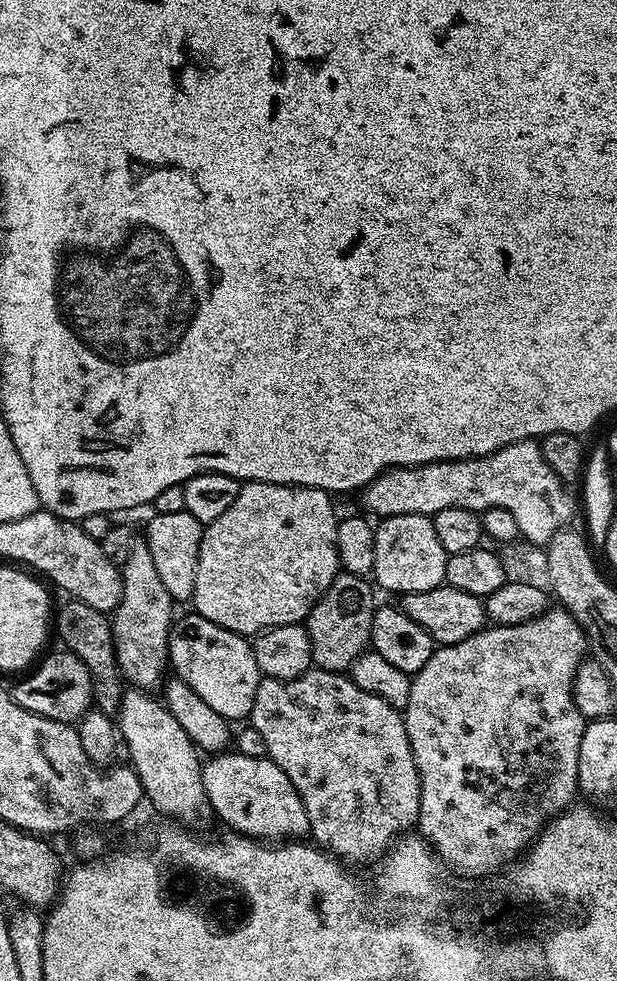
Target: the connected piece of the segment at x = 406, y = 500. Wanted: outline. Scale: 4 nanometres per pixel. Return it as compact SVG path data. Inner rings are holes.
M523 440L510 446L502 446L502 450L473 460L443 460L437 464L423 464L417 468L389 468L362 489L362 497L364 496L363 511L376 518L398 514L433 517L438 510L446 510L450 506L462 506L466 510L482 513L487 508L502 506L502 510L510 510L510 514L514 514L524 540L547 546L550 538L554 538L554 534L558 534L560 529L571 521L568 519L572 516L572 504L568 501L567 491L569 492L569 489L564 481L558 478L558 474L554 474L554 470L550 470L546 458L542 458L539 443L535 440Z

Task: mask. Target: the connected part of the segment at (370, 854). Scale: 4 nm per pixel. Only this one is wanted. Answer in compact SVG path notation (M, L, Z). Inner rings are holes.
M317 667L303 672L301 676L293 680L264 678L261 679L258 690L254 694L250 724L251 727L258 730L258 734L262 734L262 739L266 742L268 759L273 760L284 771L286 778L290 778L294 790L298 790L298 798L302 798L302 806L306 806L306 818L308 819L308 830L311 839L323 851L339 858L345 865L375 865L384 859L384 853L401 836L417 827L416 819L420 813L420 779L418 778L418 766L414 762L414 754L410 750L410 738L406 734L401 709L390 706L390 702L382 702L382 698L378 698L378 694L366 694L366 690L359 688L347 675L338 672L327 672Z

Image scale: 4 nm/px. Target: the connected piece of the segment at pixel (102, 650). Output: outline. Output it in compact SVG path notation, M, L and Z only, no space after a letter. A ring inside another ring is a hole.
M65 599L61 606L60 613L55 613L54 628L60 631L64 639L63 647L74 653L86 666L92 683L92 702L99 711L107 716L115 717L120 710L120 703L124 697L125 687L122 685L120 667L116 661L116 643L112 637L112 621L107 615L94 606L86 606L81 600ZM122 685L122 687L120 686Z

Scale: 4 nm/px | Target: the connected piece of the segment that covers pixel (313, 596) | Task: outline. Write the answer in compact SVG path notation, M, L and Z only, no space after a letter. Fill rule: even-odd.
M250 480L240 485L238 498L222 513L217 520L207 524L202 538L202 546L198 550L198 578L194 578L194 594L190 601L194 606L195 615L206 618L218 626L222 626L231 632L239 632L245 638L255 637L268 628L277 628L287 624L299 624L307 621L310 610L322 598L322 594L334 582L337 572L341 571L338 550L336 549L336 526L338 515L336 508L332 505L333 497L327 492L317 488L303 488L297 484L275 484L274 482L258 482Z

